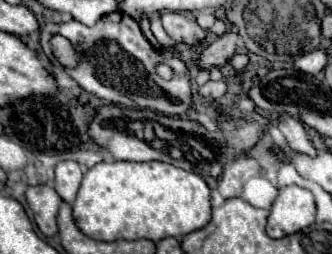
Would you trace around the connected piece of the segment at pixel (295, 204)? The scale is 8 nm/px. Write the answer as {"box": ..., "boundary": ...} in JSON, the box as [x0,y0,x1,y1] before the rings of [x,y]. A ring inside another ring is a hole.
{"box":[266,186,316,238],"boundary":[[[284,186],[272,204],[266,234],[270,238],[284,238],[314,224],[316,206],[312,192],[300,186]]]}

